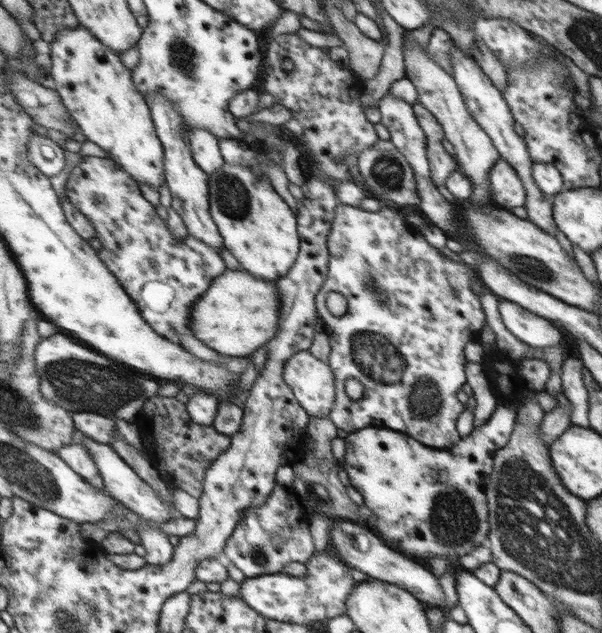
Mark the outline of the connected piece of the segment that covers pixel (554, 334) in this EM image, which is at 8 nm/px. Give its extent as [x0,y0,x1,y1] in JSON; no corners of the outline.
[498,299,562,349]

